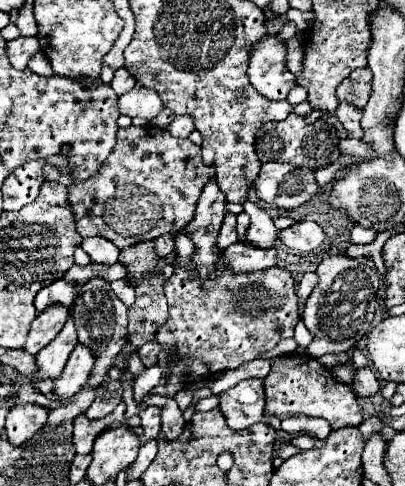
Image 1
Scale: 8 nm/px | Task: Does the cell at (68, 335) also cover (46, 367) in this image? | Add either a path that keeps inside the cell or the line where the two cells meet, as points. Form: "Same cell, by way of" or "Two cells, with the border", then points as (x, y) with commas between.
Same cell, by way of (57, 346), (53, 366)

